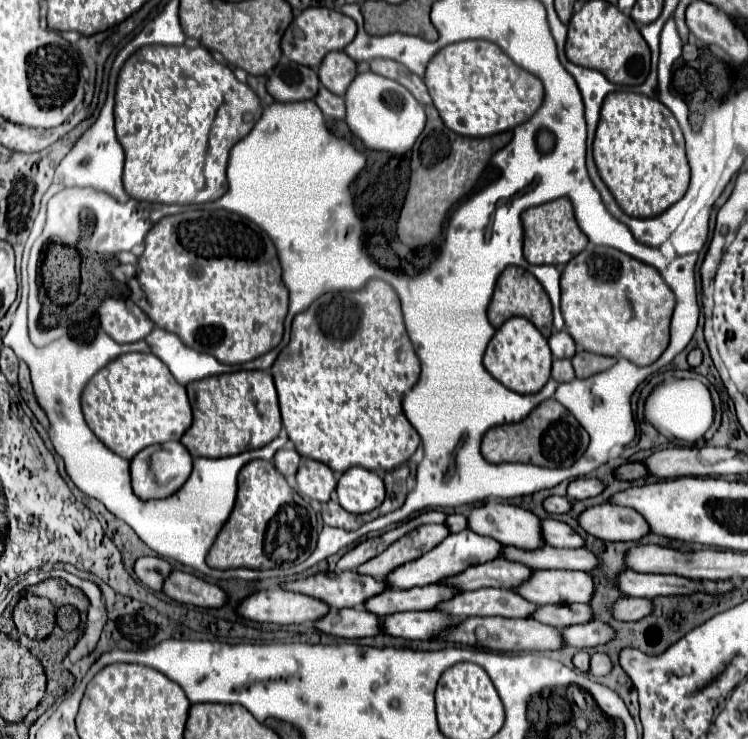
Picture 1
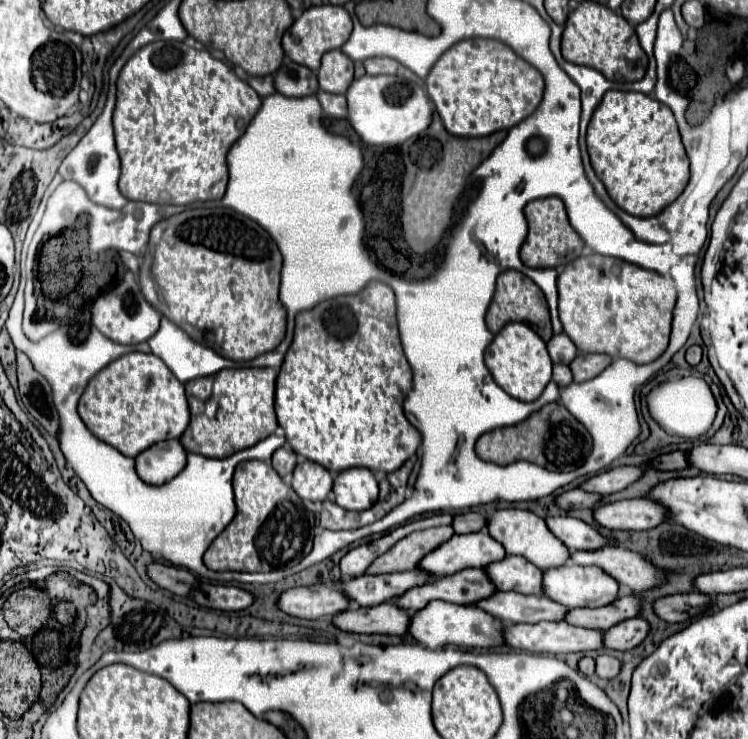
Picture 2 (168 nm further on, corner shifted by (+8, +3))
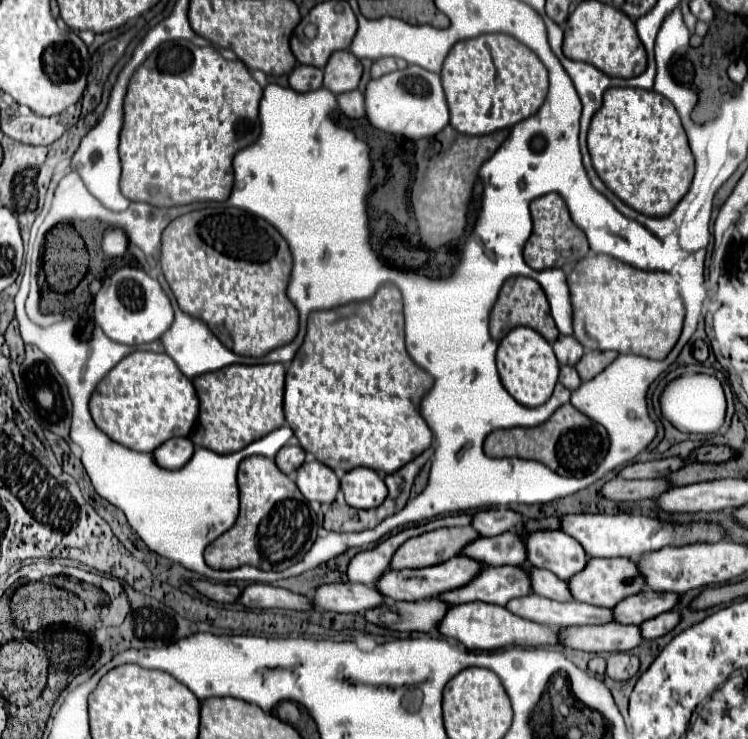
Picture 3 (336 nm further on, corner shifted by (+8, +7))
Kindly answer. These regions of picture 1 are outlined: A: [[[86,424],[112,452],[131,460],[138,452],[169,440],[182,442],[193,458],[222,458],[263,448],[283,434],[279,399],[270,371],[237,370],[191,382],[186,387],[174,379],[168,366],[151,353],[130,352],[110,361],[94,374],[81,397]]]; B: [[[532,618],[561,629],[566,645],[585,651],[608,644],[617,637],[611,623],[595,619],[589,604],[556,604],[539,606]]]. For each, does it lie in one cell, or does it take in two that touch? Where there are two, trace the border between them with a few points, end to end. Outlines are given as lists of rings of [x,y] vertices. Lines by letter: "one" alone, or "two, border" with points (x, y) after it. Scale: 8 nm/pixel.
A: two, border (185, 387), (192, 412), (192, 420), (180, 440)
B: two, border (594, 619), (581, 624), (569, 625), (561, 629)

